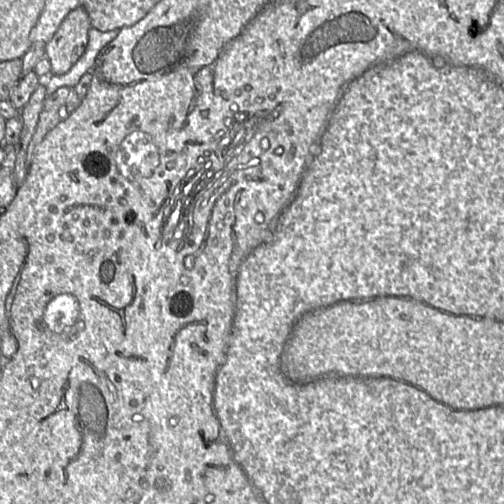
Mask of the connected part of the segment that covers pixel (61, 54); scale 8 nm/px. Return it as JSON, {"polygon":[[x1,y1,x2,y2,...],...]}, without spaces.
{"polygon":[[83,7,73,9,64,18,53,38,45,44,45,57,51,64,52,75,67,73,85,52,88,43,88,33,91,22,87,11]]}

